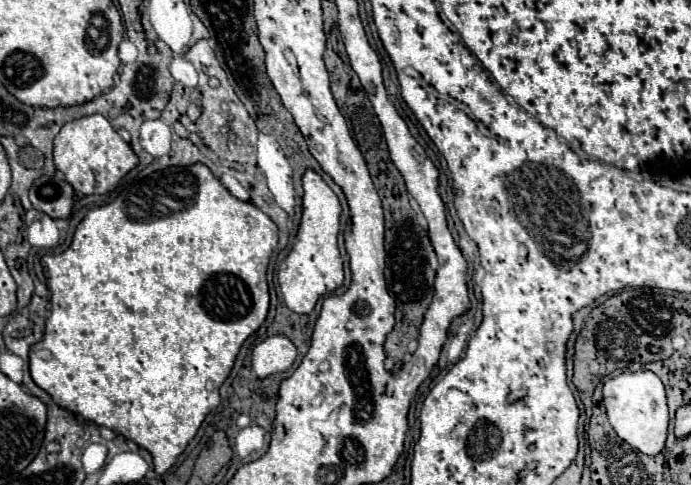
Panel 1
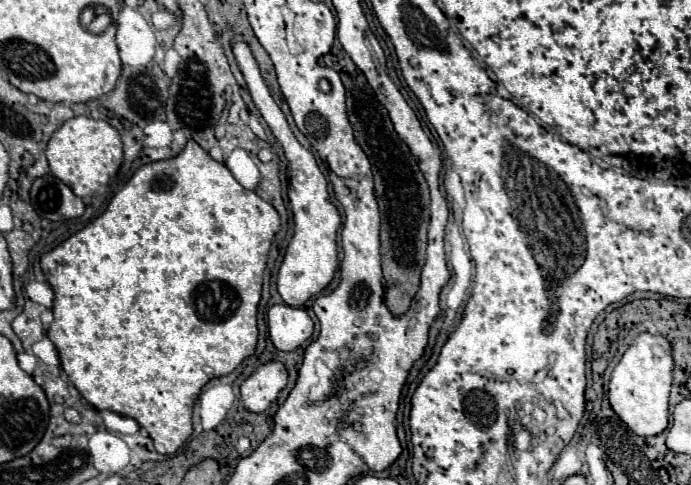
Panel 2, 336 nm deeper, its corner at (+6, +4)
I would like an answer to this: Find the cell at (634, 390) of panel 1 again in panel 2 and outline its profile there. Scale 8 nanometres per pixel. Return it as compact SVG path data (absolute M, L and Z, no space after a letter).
M640 334L624 352L622 360L612 372L608 384L608 400L612 410L628 424L636 436L656 436L668 428L668 394L672 384L672 354L670 342L662 336Z

